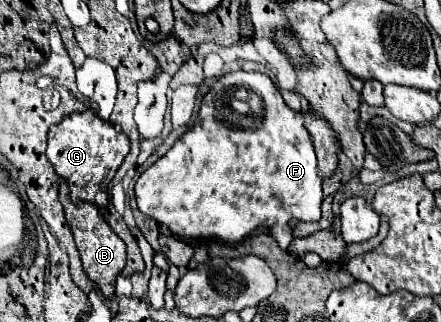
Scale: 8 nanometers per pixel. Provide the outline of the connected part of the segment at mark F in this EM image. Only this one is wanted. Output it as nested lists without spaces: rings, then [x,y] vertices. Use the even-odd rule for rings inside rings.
[[[230,72],[204,94],[196,124],[186,130],[158,162],[142,172],[134,192],[142,214],[168,226],[172,234],[184,240],[238,244],[250,236],[252,230],[268,228],[286,250],[292,240],[290,220],[320,220],[322,178],[302,112],[288,108],[280,88],[270,76],[262,72]]]

